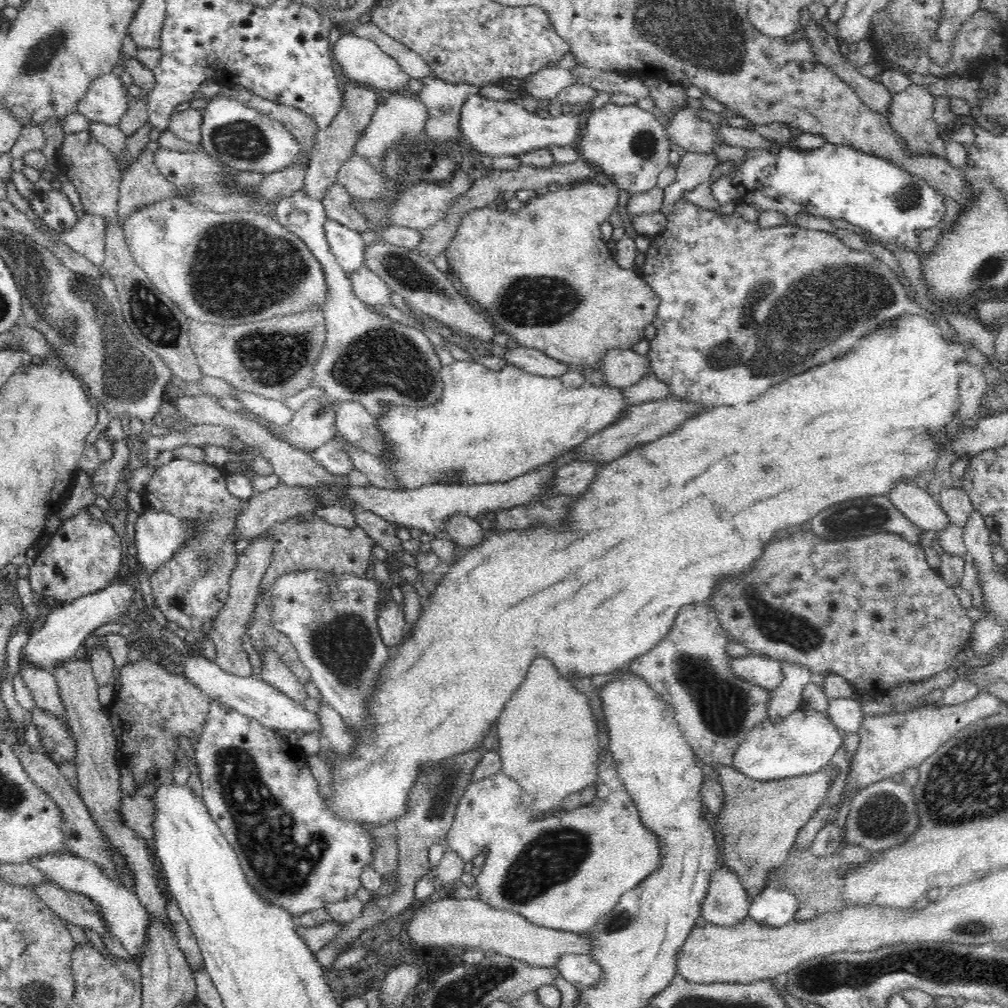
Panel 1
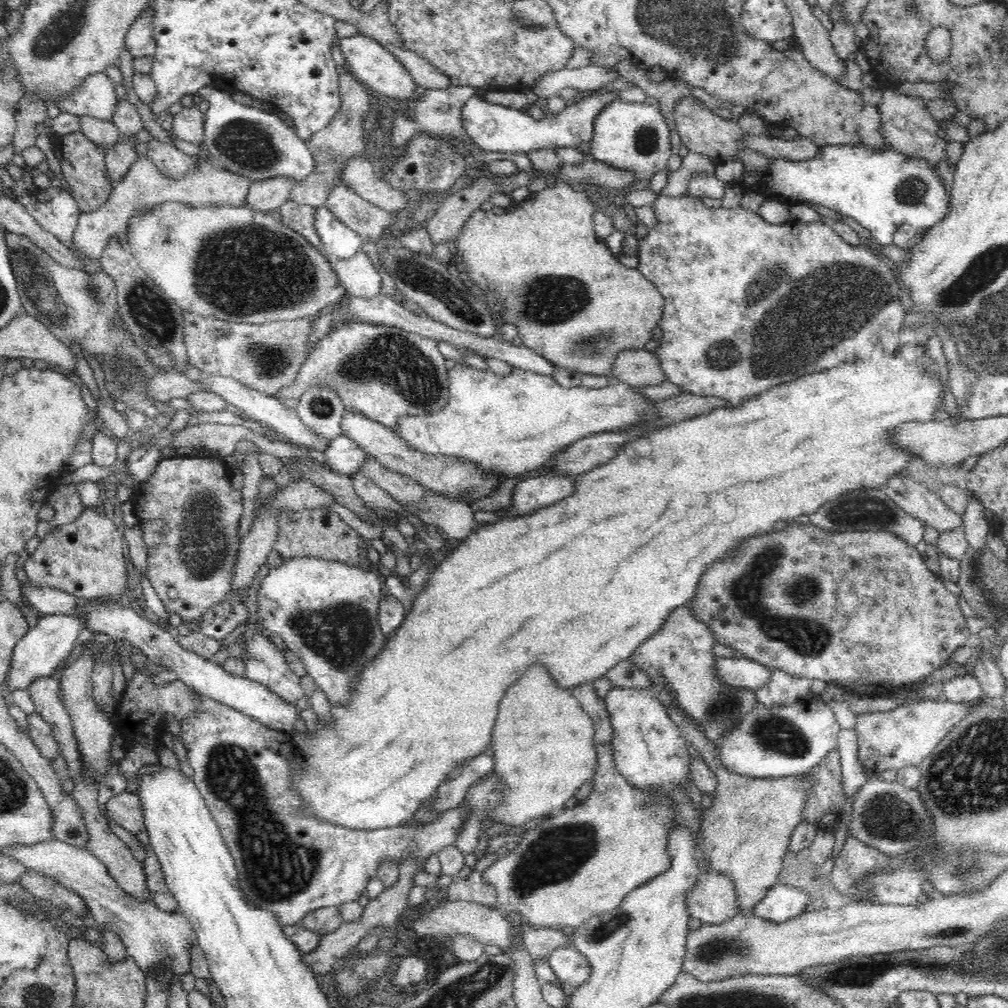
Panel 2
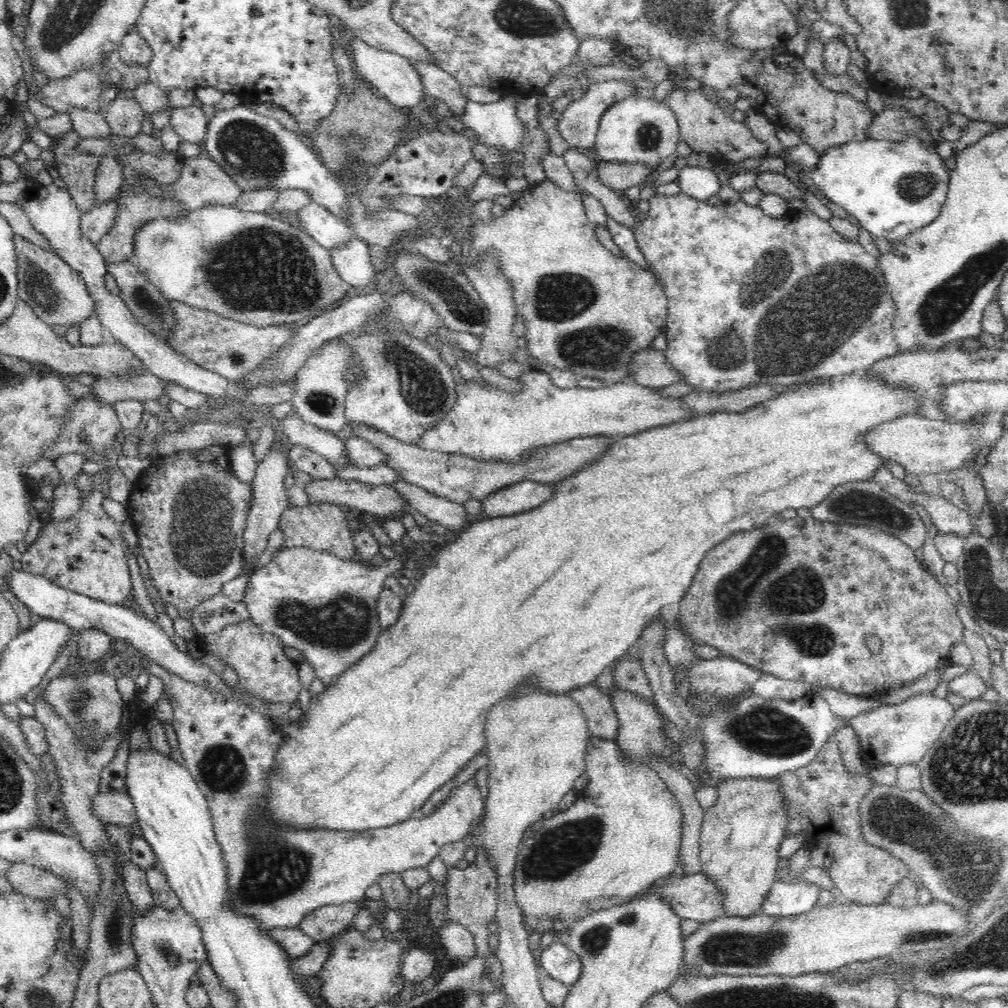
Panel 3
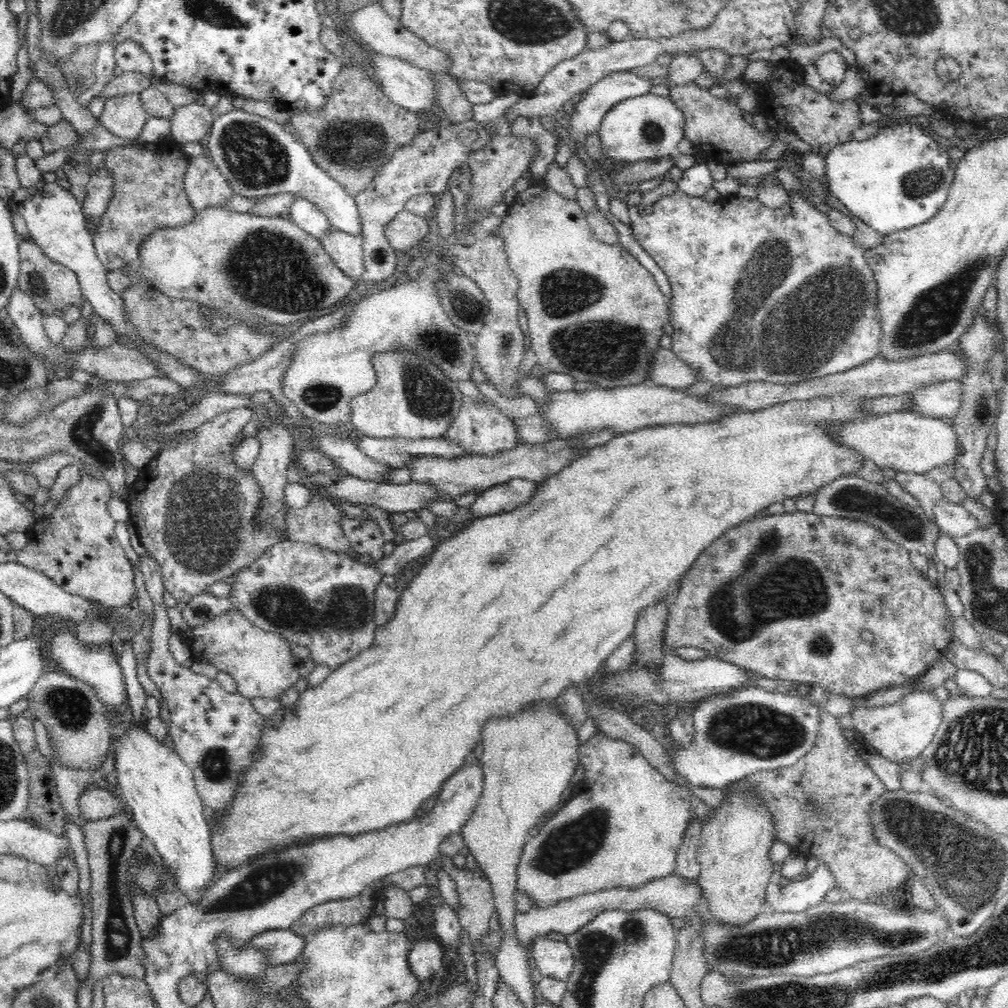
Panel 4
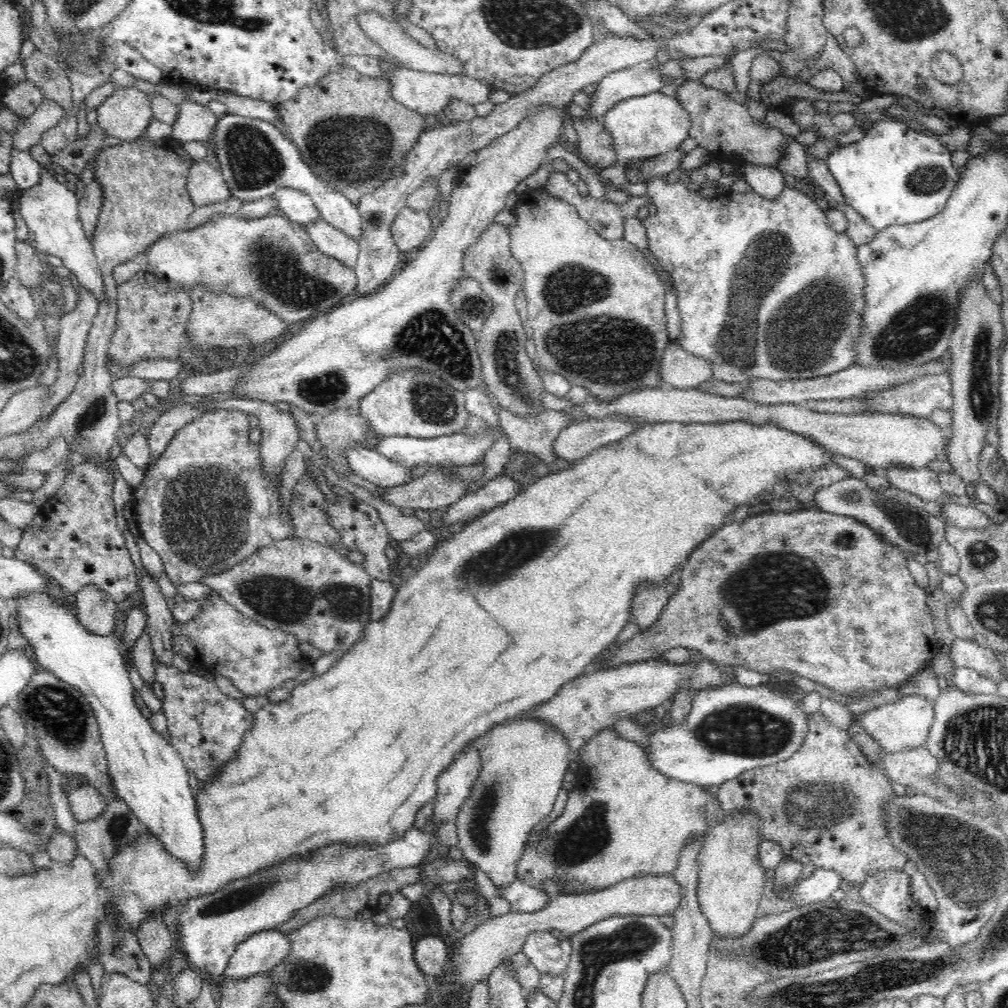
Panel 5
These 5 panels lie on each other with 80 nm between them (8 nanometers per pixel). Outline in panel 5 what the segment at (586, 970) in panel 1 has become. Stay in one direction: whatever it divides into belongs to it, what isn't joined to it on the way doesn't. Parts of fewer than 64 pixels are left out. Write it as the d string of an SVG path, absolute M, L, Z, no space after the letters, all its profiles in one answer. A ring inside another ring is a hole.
M536 930L528 934L522 952L541 974L560 976L571 959L571 942L568 938L559 940L551 931Z

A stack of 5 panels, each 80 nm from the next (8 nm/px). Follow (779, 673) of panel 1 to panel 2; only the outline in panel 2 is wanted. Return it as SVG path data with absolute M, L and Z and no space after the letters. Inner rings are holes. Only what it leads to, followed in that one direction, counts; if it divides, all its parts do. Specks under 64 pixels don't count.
M717 658L716 673L721 682L735 688L756 692L770 683L772 672L768 666L749 658Z

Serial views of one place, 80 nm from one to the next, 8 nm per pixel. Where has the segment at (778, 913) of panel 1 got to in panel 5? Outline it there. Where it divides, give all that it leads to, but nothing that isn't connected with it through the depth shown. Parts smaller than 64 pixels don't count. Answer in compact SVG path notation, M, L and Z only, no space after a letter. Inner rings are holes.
M815 868L808 878L801 879L786 899L796 901L798 907L829 900L835 890L844 886L844 880L835 870Z

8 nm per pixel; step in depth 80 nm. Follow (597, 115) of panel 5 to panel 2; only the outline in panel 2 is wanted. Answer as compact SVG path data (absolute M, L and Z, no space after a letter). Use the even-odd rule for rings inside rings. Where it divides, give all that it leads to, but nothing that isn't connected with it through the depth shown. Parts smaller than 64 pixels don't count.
M619 90L605 95L593 91L587 99L574 102L552 118L544 117L540 120L514 106L488 103L482 97L474 95L463 106L462 124L469 138L486 152L528 153L535 149L576 147L592 142L594 119L604 105L619 100L616 97L617 91Z

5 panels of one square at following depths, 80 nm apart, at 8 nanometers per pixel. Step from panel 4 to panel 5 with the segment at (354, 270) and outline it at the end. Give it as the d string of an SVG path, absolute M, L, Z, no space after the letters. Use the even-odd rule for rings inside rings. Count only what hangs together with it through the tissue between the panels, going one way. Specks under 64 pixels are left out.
M320 218L316 223L304 227L312 237L314 245L324 254L343 262L354 269L358 262L359 241Z

